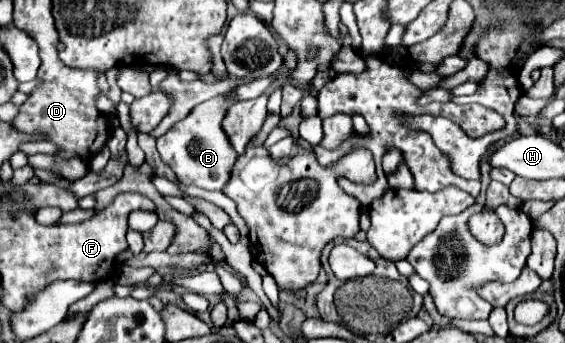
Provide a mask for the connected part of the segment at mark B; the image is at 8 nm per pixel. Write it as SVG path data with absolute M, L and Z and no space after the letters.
M272 78L252 80L250 84L236 88L236 96L232 96L232 100L228 100L228 96L216 96L210 102L196 106L184 120L174 124L164 136L157 139L156 147L162 162L174 170L176 178L184 186L196 186L204 190L224 190L238 154L232 148L232 144L228 144L228 136L224 136L222 120L232 104L260 96L270 86L270 82Z

